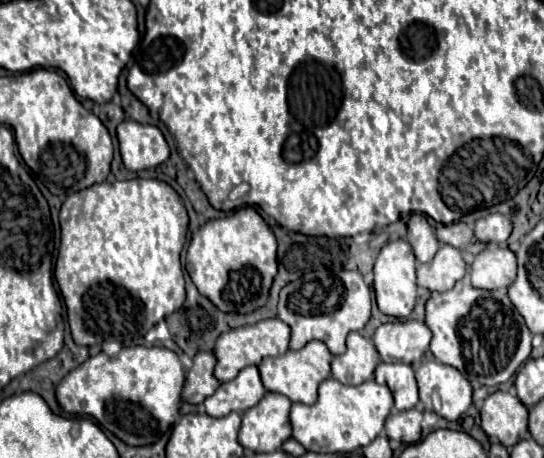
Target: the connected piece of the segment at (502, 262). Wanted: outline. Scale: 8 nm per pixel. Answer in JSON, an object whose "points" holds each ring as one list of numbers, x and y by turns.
{"points":[[487,246,471,264,471,284,483,290,507,288,517,276,517,260,509,248]]}

